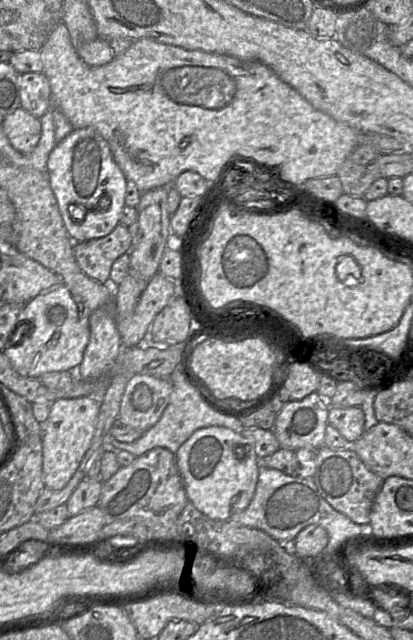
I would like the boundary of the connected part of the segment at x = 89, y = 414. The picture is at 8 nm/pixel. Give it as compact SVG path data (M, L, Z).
M83 396L72 399L58 399L50 404L43 445L43 482L52 490L63 489L77 471L85 453L91 446L96 429L100 402L93 397Z

